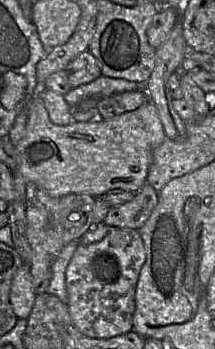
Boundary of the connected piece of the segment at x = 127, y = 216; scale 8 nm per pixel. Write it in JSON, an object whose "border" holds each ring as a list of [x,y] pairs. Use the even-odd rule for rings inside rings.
{"border":[[[145,183],[131,201],[111,207],[103,223],[107,226],[139,230],[150,217],[157,202],[158,193]]]}

